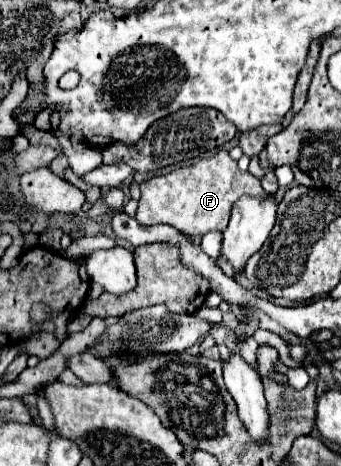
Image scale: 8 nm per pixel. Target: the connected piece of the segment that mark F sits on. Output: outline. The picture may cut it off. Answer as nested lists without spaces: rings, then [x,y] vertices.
[[[224,149],[190,167],[180,167],[168,175],[152,177],[140,185],[140,191],[142,199],[138,201],[136,221],[140,225],[166,223],[184,235],[206,235],[214,229],[224,231],[230,219],[230,209],[242,195],[266,195],[260,179],[250,173],[242,173],[238,163]]]

